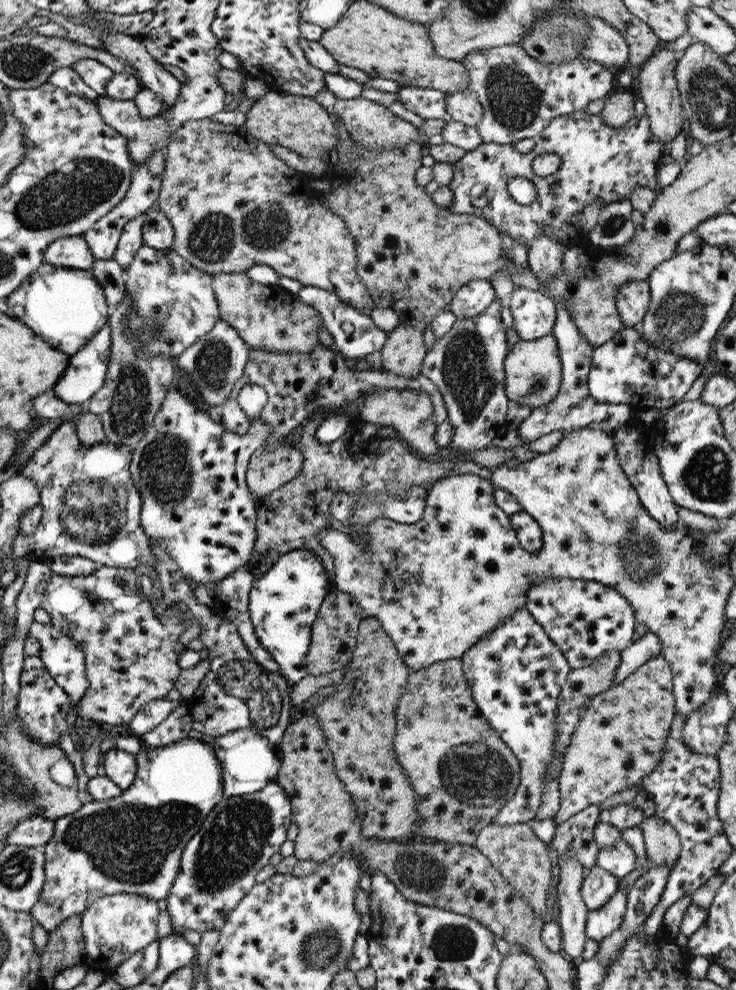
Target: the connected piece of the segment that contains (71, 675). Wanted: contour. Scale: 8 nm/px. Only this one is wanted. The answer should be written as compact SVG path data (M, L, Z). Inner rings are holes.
M32 623L28 629L30 636L33 636L40 643L40 660L44 663L48 674L56 681L56 684L64 689L69 696L69 703L74 710L75 715L78 714L79 702L84 698L88 690L88 679L86 678L86 659L85 652L77 645L77 642L67 634L56 630L54 626L46 626L46 624Z

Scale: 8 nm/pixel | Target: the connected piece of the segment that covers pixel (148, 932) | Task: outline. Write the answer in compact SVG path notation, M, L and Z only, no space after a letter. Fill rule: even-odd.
M110 894L95 900L81 914L81 929L87 954L85 965L88 971L113 972L120 967L120 963L158 940L160 911L155 900L136 894Z

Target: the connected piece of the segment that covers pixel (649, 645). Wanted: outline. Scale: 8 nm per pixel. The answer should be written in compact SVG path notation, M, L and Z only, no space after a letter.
M647 632L641 638L631 642L621 652L621 663L613 680L613 686L620 684L627 676L646 664L653 656L661 655L662 643L658 635Z

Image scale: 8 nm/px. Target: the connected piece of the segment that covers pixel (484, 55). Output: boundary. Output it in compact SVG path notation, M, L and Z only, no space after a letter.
M519 45L474 50L462 64L470 76L467 89L483 104L483 119L475 126L482 143L513 146L524 138L538 138L554 118L584 111L592 100L609 99L614 82L598 62L579 57L570 63L542 65Z

